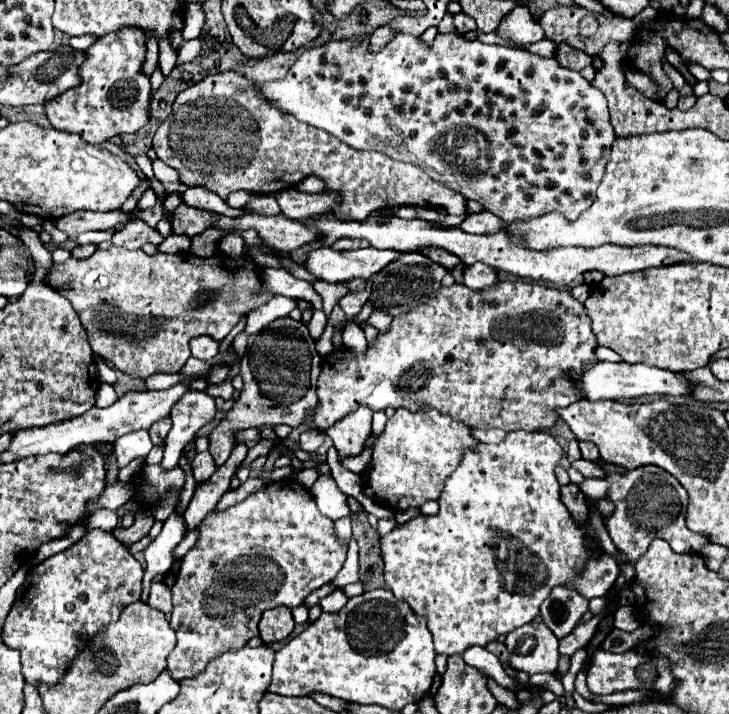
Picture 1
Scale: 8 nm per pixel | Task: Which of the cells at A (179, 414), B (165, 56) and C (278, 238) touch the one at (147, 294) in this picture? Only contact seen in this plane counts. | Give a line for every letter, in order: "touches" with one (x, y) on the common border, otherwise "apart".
A: apart
B: apart
C: touches (257, 234)

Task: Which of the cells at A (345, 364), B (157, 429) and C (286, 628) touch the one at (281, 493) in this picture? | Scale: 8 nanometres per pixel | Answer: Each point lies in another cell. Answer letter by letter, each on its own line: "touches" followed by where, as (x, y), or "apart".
A: apart
B: apart
C: touches (269, 609)

